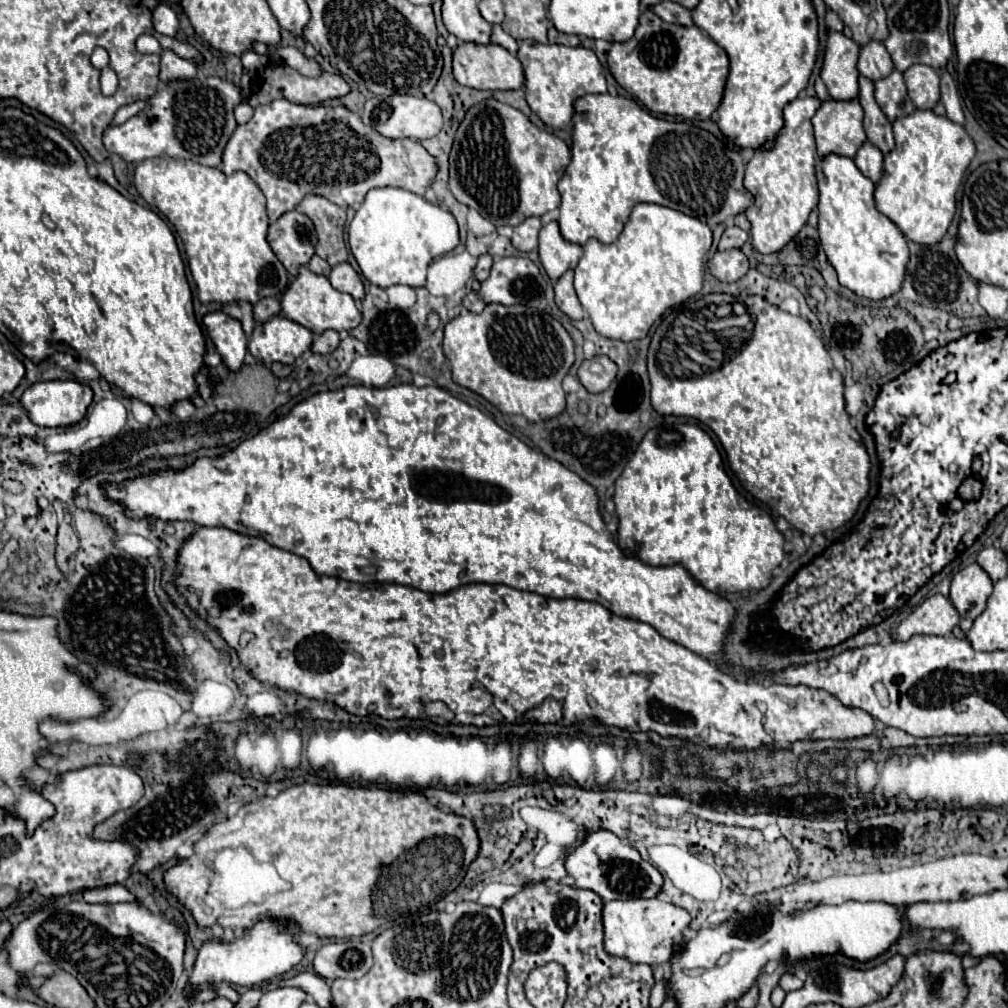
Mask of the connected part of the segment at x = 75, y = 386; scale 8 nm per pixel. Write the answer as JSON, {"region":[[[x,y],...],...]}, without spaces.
{"region":[[[42,381],[42,383],[34,383],[30,385],[20,403],[26,407],[30,419],[40,425],[40,427],[70,427],[80,423],[86,417],[86,411],[92,403],[92,389],[90,385],[78,383],[78,381]]]}

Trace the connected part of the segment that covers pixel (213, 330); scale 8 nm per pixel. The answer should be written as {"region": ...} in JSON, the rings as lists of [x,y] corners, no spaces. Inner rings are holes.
{"region":[[[216,311],[204,317],[204,325],[208,329],[208,335],[214,339],[216,349],[224,359],[224,365],[230,371],[238,371],[248,351],[248,337],[240,321],[236,321],[234,317],[228,317],[222,311]]]}

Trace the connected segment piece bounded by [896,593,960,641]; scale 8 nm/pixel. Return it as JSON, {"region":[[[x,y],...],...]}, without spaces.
{"region":[[[932,595],[918,605],[896,629],[896,637],[906,641],[912,635],[948,635],[958,625],[958,611],[944,595]]]}

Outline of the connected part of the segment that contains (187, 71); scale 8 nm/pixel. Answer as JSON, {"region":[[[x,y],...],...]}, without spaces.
{"region":[[[162,51],[160,79],[172,81],[176,77],[196,77],[196,63],[178,57],[174,51]]]}

